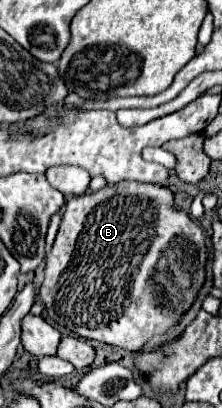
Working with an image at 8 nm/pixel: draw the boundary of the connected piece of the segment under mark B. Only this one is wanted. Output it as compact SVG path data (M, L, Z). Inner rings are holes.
M120 181L116 185L106 185L100 191L72 195L66 199L54 247L46 255L46 277L40 287L40 299L54 323L68 327L84 339L94 339L138 353L154 335L168 333L176 327L182 315L192 307L206 281L206 261L206 235L188 213L174 205L174 193L170 187ZM130 263L140 263L132 275L132 285ZM168 279L174 279L174 287L168 287Z

